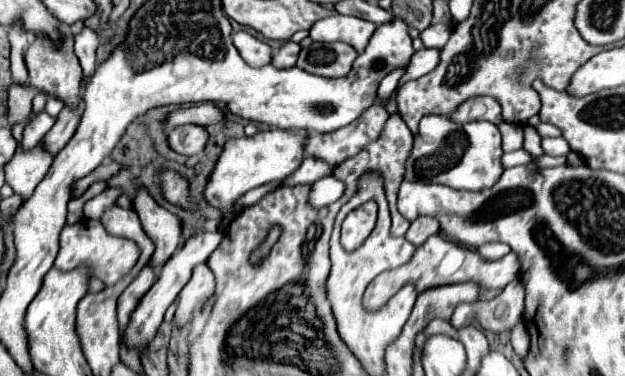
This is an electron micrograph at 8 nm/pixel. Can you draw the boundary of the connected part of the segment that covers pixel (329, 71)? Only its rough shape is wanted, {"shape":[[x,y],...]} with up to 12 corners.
{"shape":[[312,43],[296,67],[344,77],[358,53],[348,43]]}

